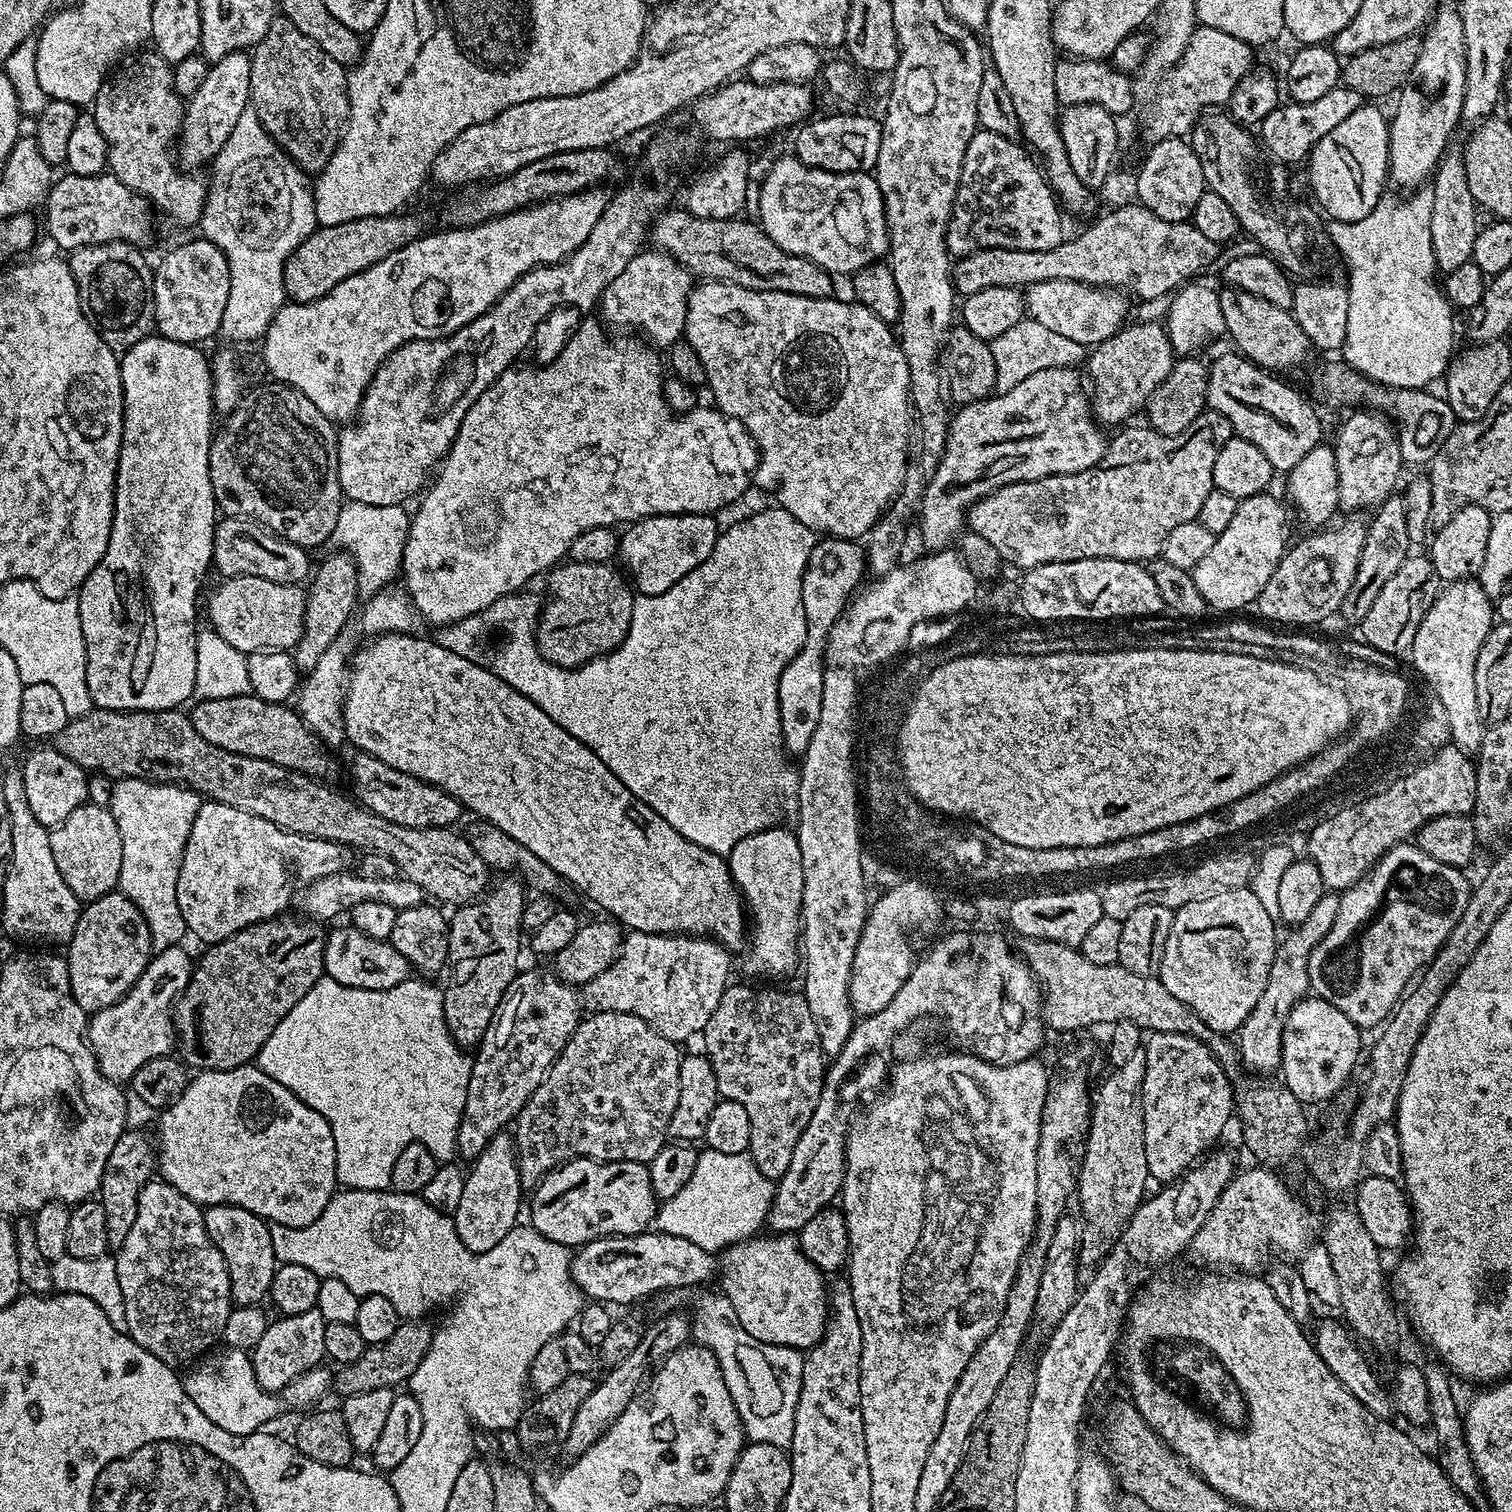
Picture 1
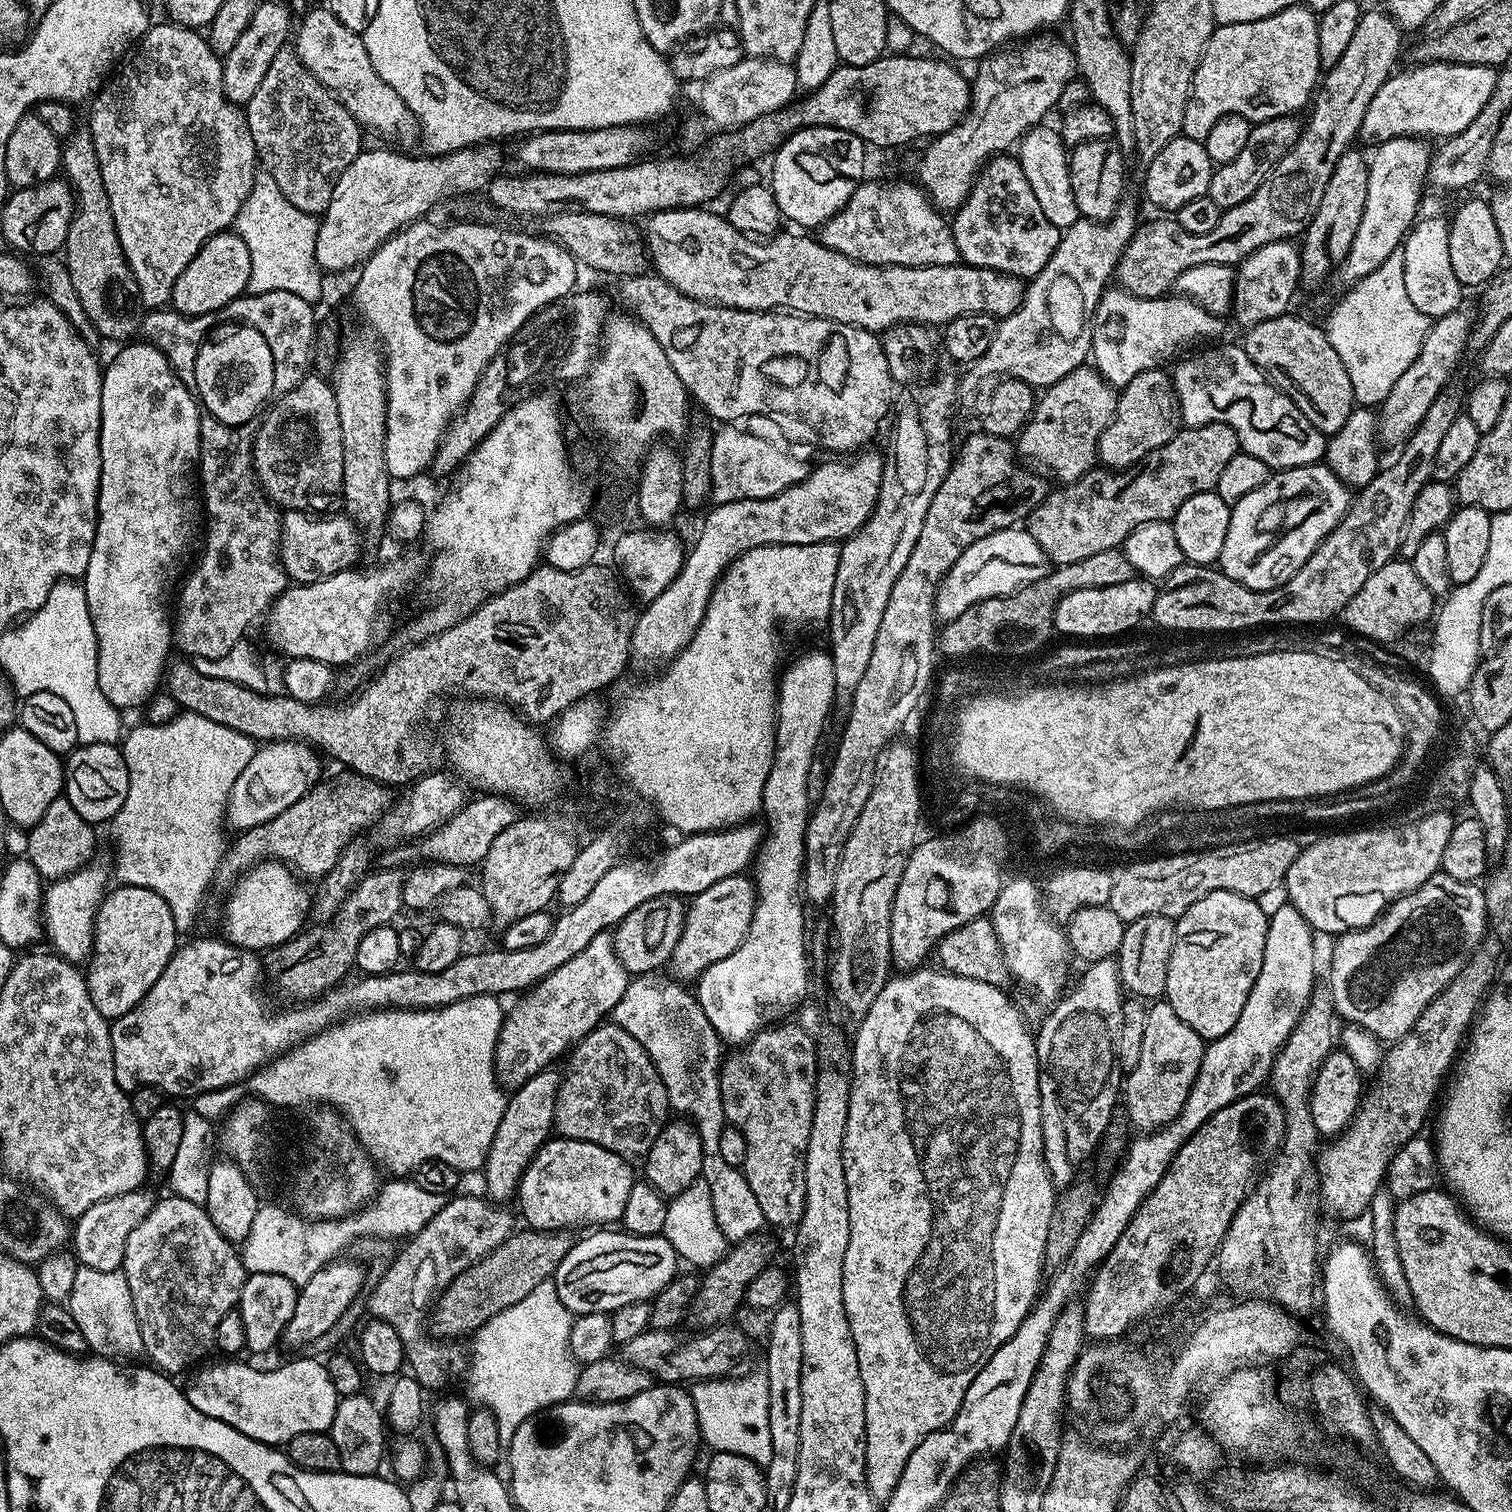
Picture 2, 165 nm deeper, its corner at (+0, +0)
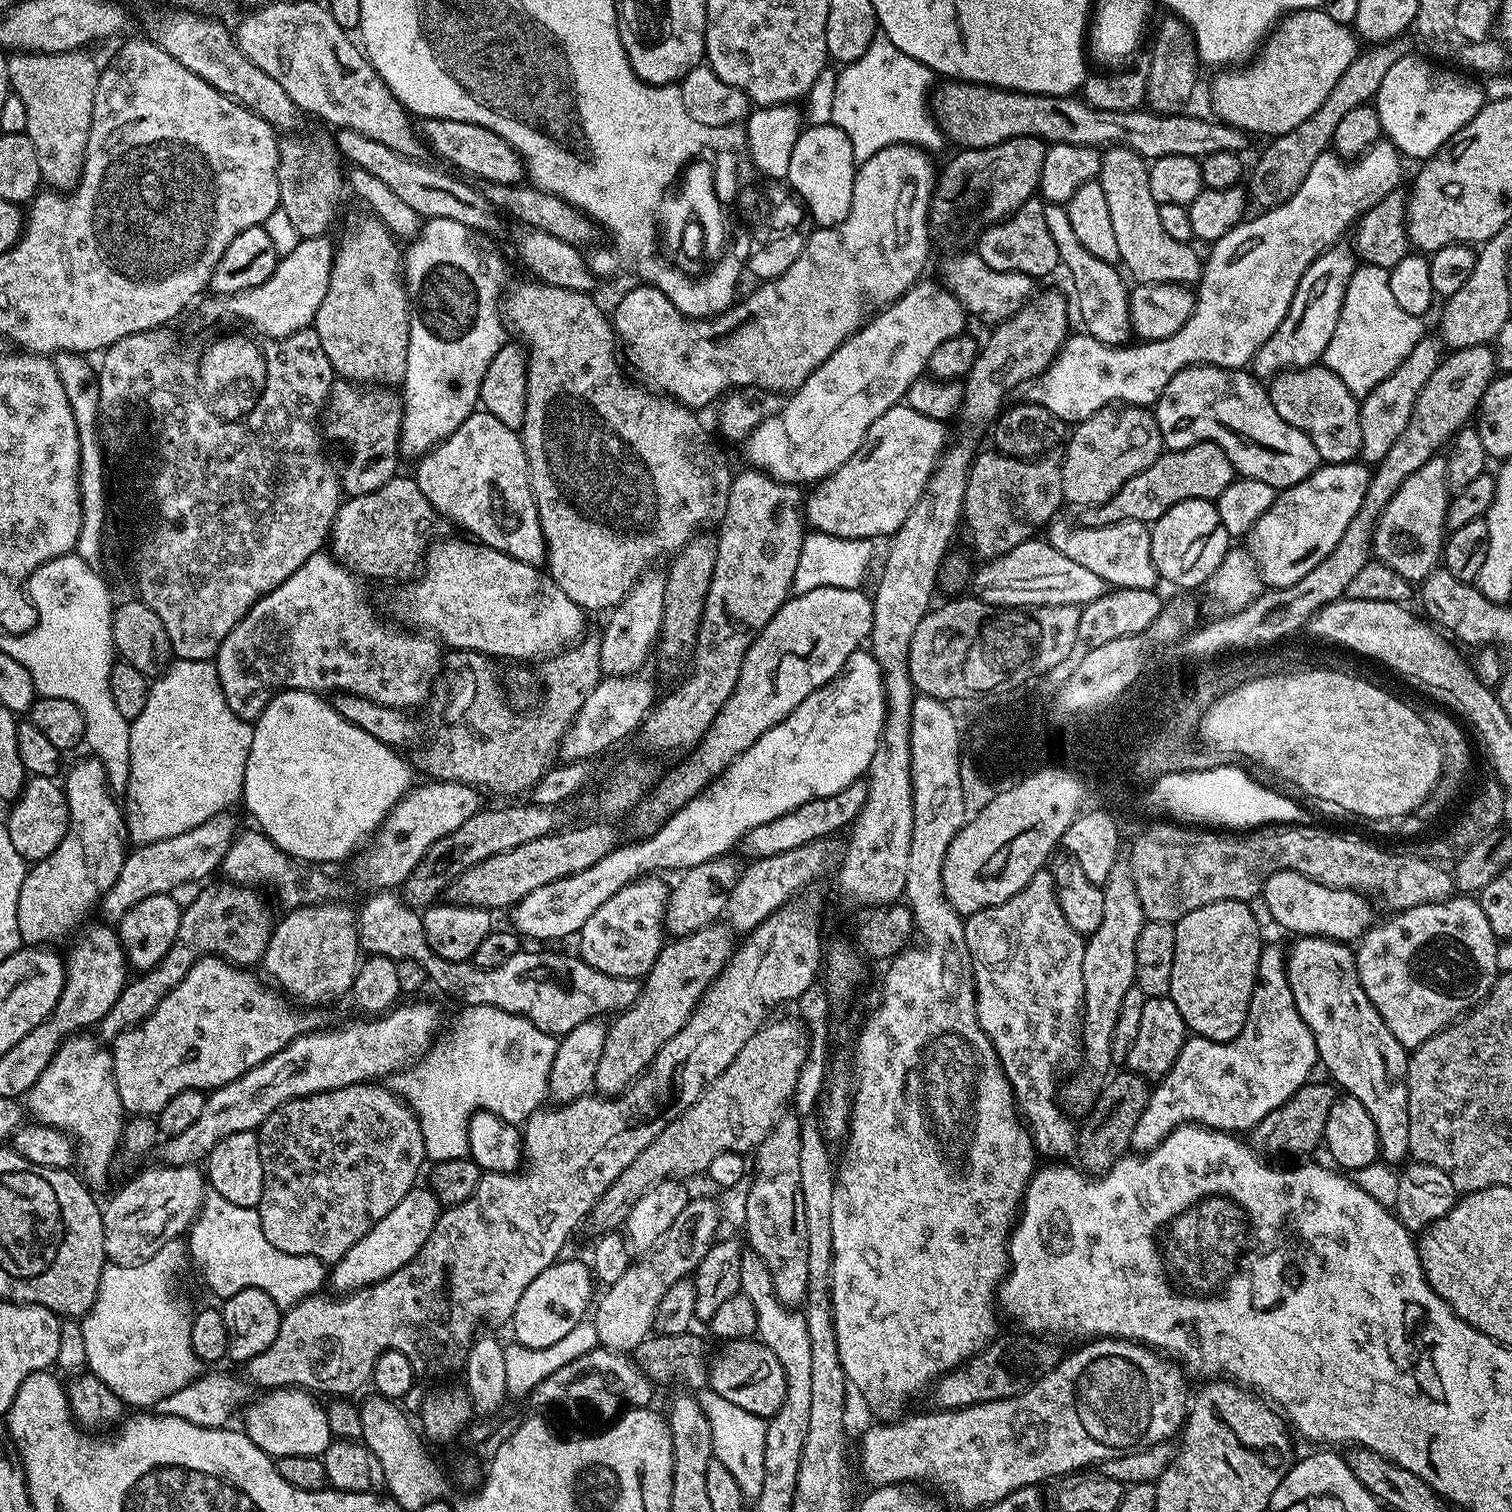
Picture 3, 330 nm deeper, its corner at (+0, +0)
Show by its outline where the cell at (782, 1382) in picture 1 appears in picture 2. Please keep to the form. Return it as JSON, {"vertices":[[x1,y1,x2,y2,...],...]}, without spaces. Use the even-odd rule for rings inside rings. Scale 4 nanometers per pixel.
{"vertices":[[758,1370,758,1372,748,1372,745,1376,735,1376,696,1382,691,1385,690,1395,698,1418,701,1441,705,1445,709,1444,709,1449,712,1452,738,1454,742,1458,750,1458,758,1465,767,1466,770,1462,770,1386,768,1385,768,1374,764,1370]]}

